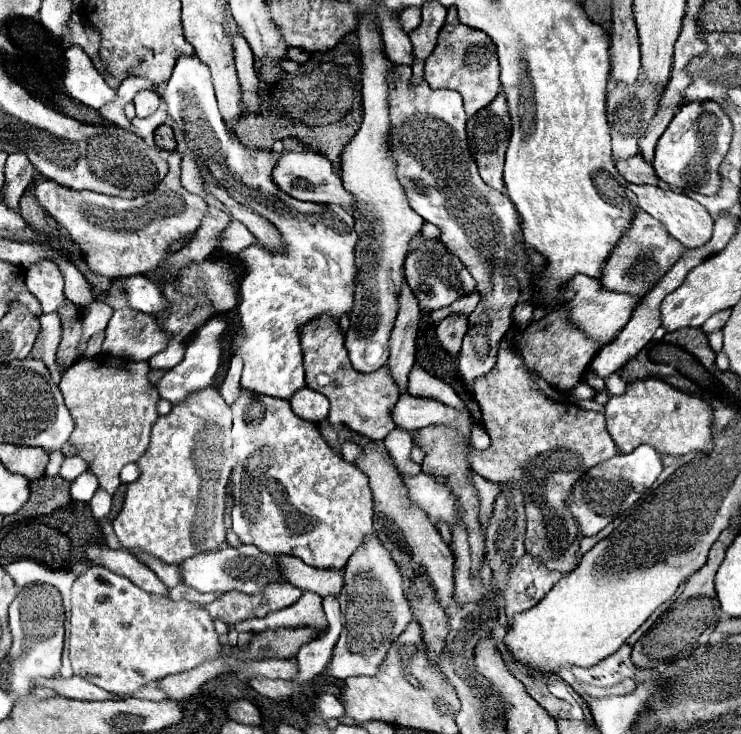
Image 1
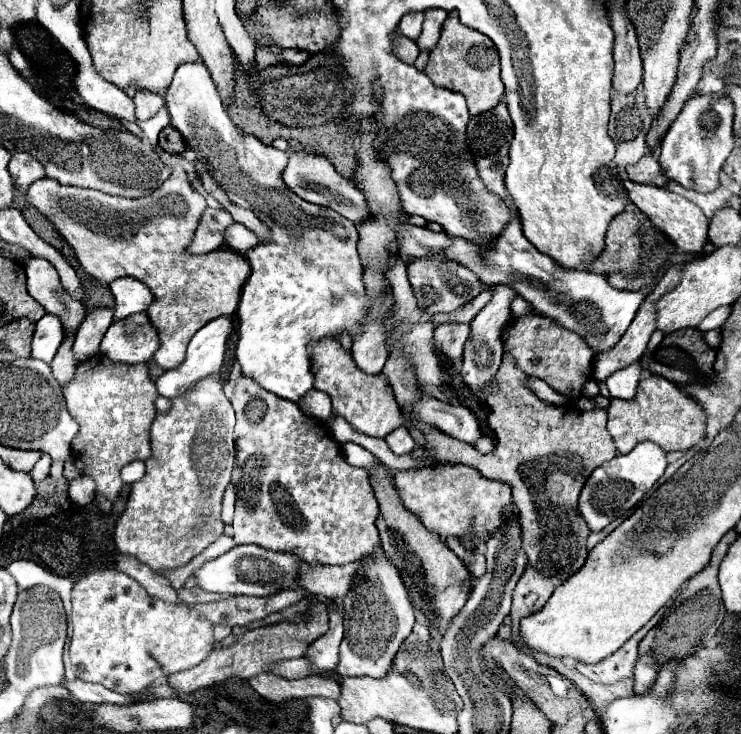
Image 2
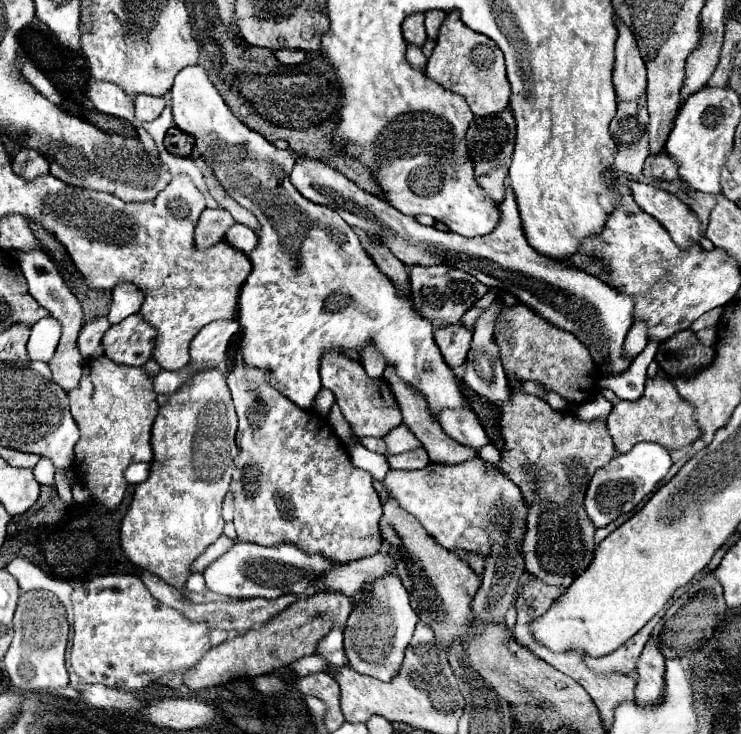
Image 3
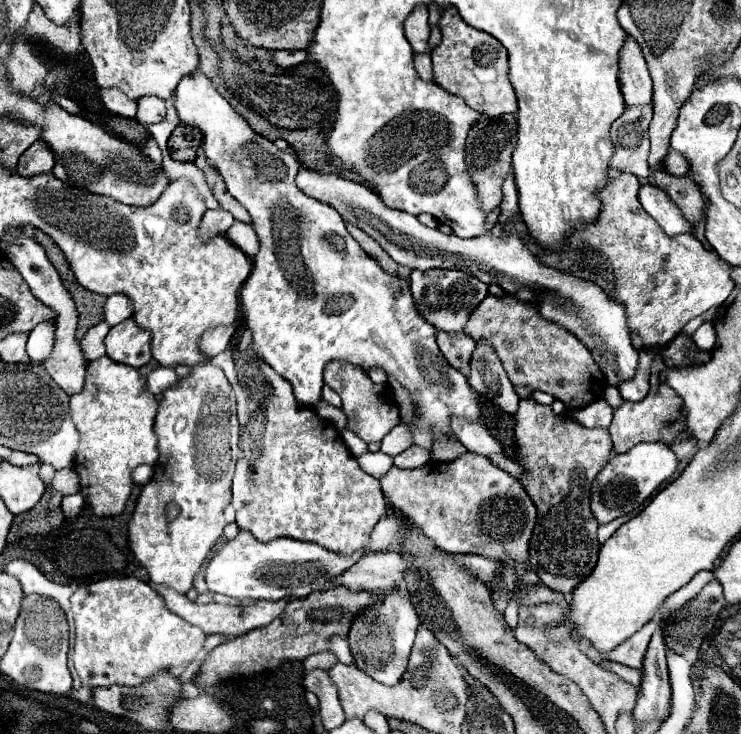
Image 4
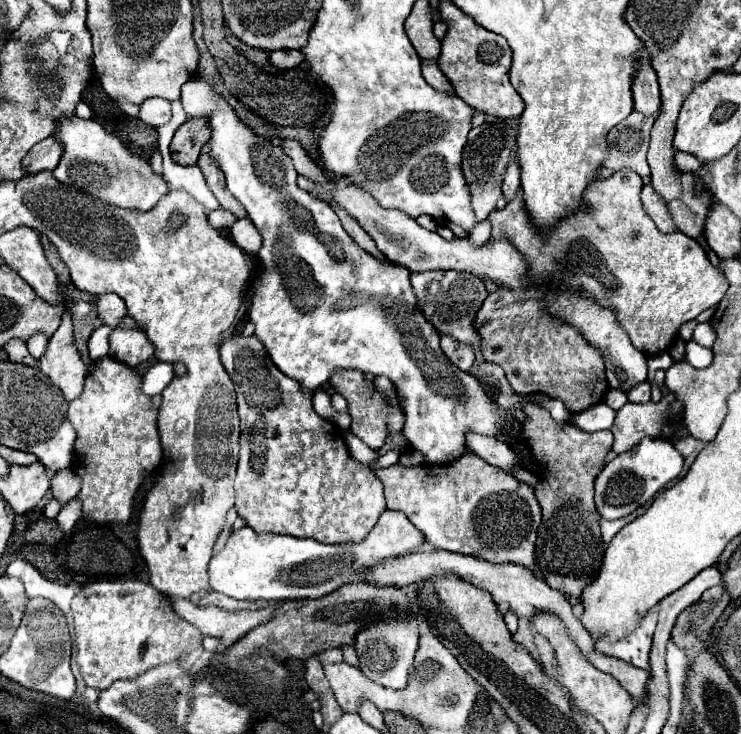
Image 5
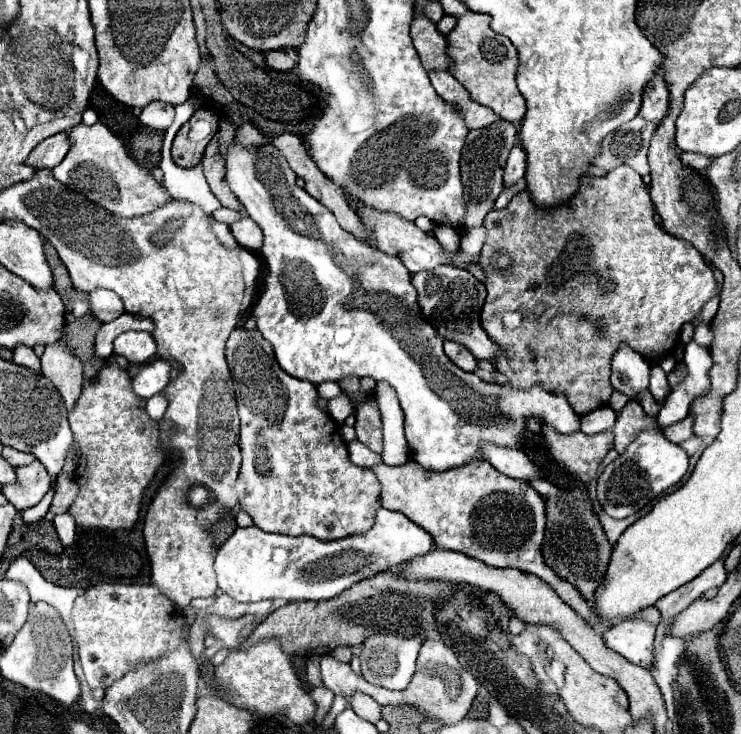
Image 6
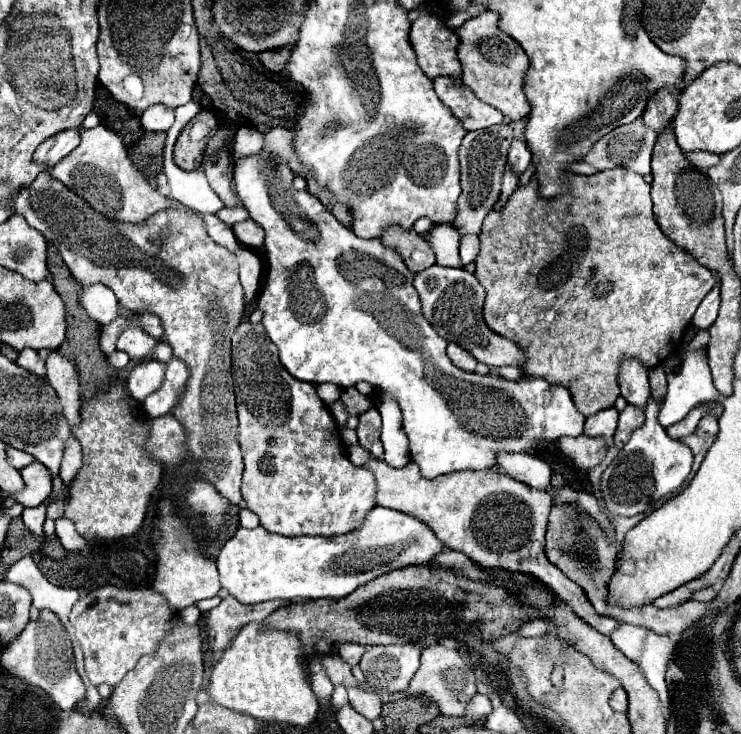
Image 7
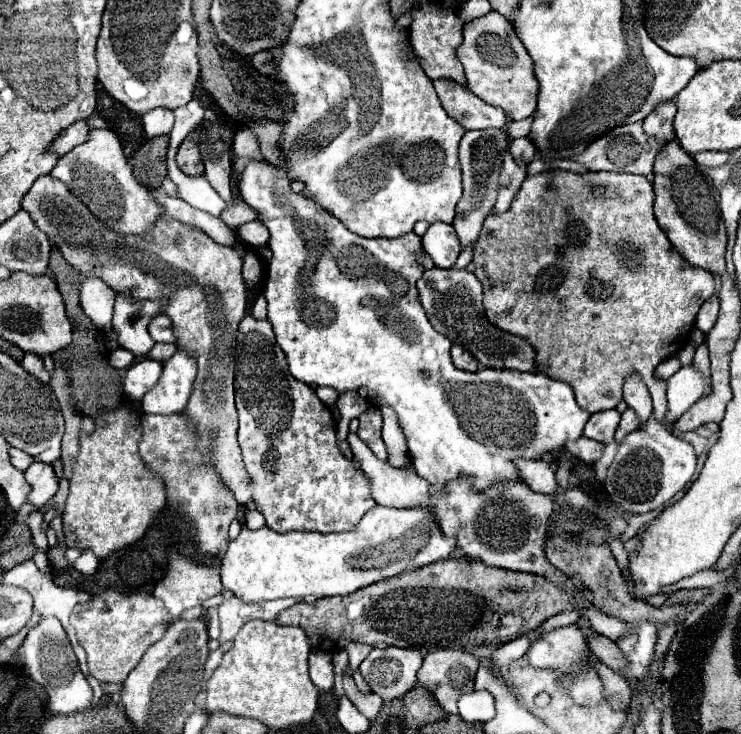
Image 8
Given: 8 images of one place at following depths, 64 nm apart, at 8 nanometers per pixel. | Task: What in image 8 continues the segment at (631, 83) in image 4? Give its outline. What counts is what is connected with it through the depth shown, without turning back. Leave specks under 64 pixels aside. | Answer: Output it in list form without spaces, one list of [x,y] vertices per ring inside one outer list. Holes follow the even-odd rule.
[[[666,102],[660,104],[646,120],[644,120],[644,132],[648,132],[648,136],[656,138],[658,144],[668,144],[672,140],[676,140],[674,134],[674,114],[676,114],[676,104],[674,102]]]

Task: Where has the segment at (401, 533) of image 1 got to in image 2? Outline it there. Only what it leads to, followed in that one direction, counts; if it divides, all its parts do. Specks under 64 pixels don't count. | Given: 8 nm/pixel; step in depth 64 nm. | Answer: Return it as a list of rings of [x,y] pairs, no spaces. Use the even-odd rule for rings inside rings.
[[[384,466],[370,470],[370,482],[380,504],[380,516],[376,520],[376,526],[380,530],[380,544],[384,548],[384,554],[398,568],[408,588],[412,606],[422,612],[432,624],[436,624],[440,634],[444,634],[452,618],[462,610],[462,606],[470,598],[472,576],[466,564],[438,536],[428,532],[420,524],[420,518],[416,514],[408,512],[408,508],[400,504],[398,492],[392,486],[390,470],[386,470]]]

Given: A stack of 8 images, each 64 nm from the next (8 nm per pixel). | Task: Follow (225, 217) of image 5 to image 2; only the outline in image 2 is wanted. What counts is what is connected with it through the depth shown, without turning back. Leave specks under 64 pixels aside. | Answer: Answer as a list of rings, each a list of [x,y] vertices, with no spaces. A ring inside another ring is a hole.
[[[206,208],[200,218],[200,228],[196,228],[194,240],[188,246],[188,252],[206,254],[206,252],[220,248],[224,244],[224,230],[230,224],[234,224],[230,212],[226,212],[224,208],[218,208],[218,210]]]

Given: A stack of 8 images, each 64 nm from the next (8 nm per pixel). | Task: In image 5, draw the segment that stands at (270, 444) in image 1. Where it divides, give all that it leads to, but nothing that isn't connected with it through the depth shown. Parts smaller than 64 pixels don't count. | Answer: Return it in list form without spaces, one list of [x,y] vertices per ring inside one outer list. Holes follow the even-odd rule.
[[[254,334],[230,336],[220,348],[220,358],[234,382],[238,396],[238,414],[242,422],[240,462],[234,484],[238,514],[246,518],[248,526],[256,532],[314,538],[322,544],[364,540],[364,536],[378,522],[378,516],[386,510],[386,500],[376,474],[368,466],[352,460],[352,456],[348,454],[346,442],[342,440],[342,430],[332,424],[332,420],[326,420],[314,412],[312,394],[304,392],[300,384],[296,384],[296,380],[282,374],[276,364],[268,360],[264,344],[260,344]]]

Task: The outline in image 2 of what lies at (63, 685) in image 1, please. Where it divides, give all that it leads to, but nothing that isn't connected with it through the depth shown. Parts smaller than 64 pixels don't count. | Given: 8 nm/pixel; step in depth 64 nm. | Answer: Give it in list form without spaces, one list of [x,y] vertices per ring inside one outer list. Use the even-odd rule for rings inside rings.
[[[74,680],[74,682],[64,682],[64,686],[70,690],[72,698],[82,704],[132,704],[134,702],[132,696],[112,692],[102,684]]]

